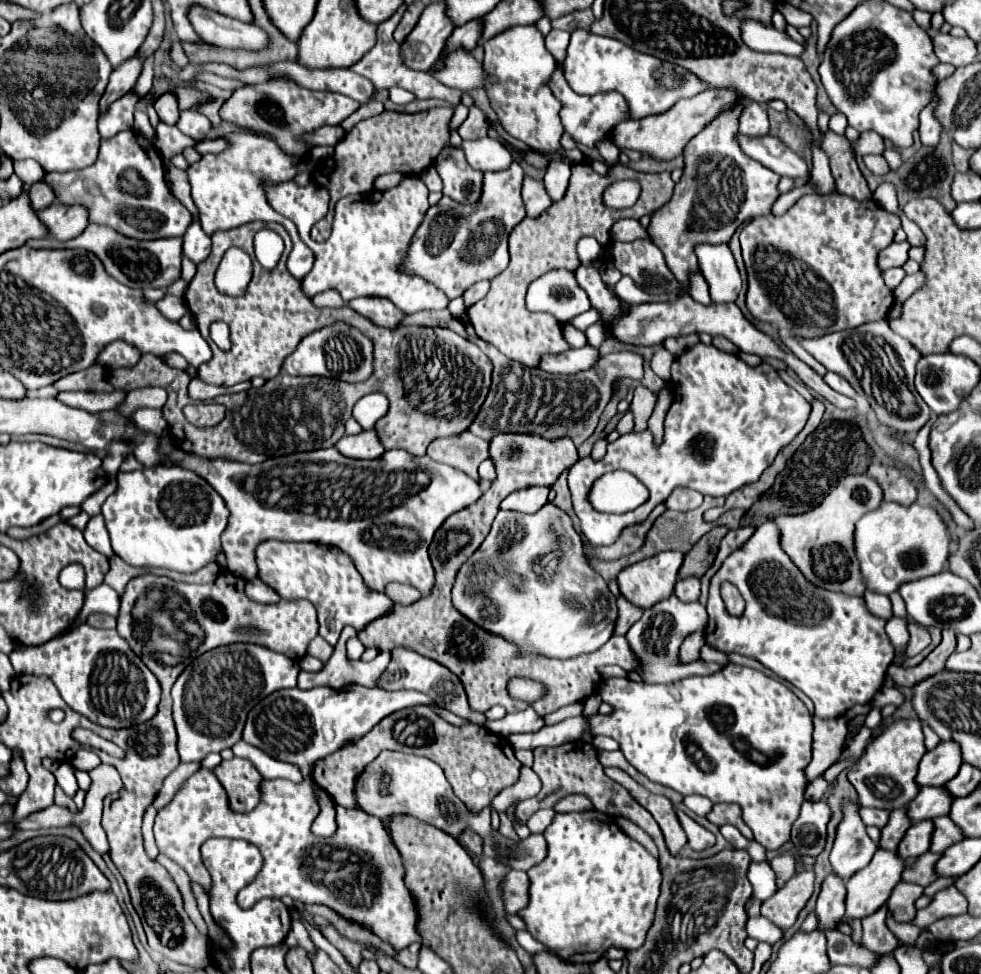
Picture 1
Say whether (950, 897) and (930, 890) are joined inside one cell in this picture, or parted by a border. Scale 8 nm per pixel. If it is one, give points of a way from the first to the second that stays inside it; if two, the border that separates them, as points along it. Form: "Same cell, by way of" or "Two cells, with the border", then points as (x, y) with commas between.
Two cells, with the border (933, 897), (936, 893), (938, 893), (938, 891), (941, 891), (942, 889), (946, 889), (946, 887), (951, 887), (952, 885), (954, 885)

